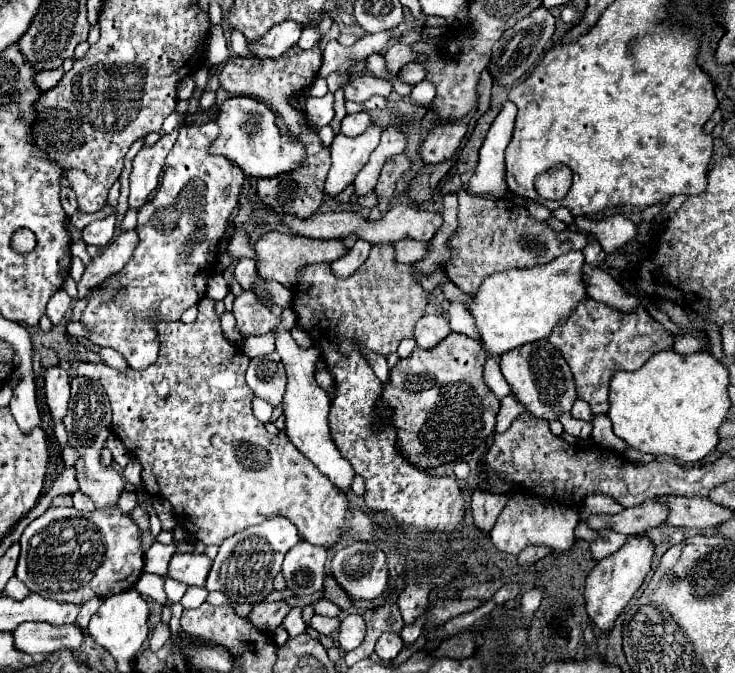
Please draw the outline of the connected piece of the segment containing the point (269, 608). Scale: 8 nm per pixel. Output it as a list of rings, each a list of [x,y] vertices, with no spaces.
[[[261,602],[261,604],[253,604],[247,620],[259,632],[273,634],[273,630],[283,622],[287,612],[289,612],[287,602]]]

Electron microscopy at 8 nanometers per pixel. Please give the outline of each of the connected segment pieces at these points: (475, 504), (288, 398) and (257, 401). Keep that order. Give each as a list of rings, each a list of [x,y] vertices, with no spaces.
[[[473,490],[471,492],[471,504],[469,504],[469,510],[473,514],[473,524],[483,532],[483,534],[489,534],[491,528],[495,526],[495,520],[497,516],[501,514],[501,510],[505,508],[507,504],[507,496],[495,496],[495,494],[485,494],[481,490]]]
[[[277,328],[275,334],[275,350],[281,356],[281,362],[285,364],[287,372],[287,388],[285,396],[281,402],[283,416],[285,416],[285,432],[293,440],[295,448],[303,452],[331,482],[341,488],[343,492],[349,492],[351,480],[353,480],[353,468],[351,464],[337,452],[335,442],[331,440],[329,434],[329,424],[327,424],[327,412],[329,412],[329,398],[323,388],[315,382],[315,362],[319,360],[319,348],[301,348],[297,342],[291,338],[291,332],[285,328]]]
[[[255,396],[253,398],[253,414],[261,420],[261,422],[269,422],[271,420],[271,412],[273,412],[273,406],[269,402],[265,402],[263,398]]]

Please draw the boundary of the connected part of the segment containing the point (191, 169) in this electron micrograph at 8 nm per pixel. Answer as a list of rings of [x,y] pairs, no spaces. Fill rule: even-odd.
[[[187,124],[181,128],[175,146],[171,148],[169,156],[165,158],[163,178],[149,202],[145,202],[137,210],[137,236],[139,244],[125,264],[123,270],[111,274],[103,280],[93,296],[89,298],[83,314],[81,324],[87,328],[87,340],[97,344],[99,348],[113,348],[117,350],[133,370],[143,370],[157,360],[159,340],[155,336],[155,324],[147,320],[147,316],[155,316],[159,320],[179,320],[181,314],[199,304],[205,298],[207,280],[213,274],[213,266],[217,264],[217,244],[229,226],[229,216],[233,216],[239,204],[239,192],[243,186],[243,170],[223,158],[213,156],[209,152],[211,142],[219,136],[217,124]]]

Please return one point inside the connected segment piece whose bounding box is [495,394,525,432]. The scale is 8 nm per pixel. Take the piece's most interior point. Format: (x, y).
(510, 407)

